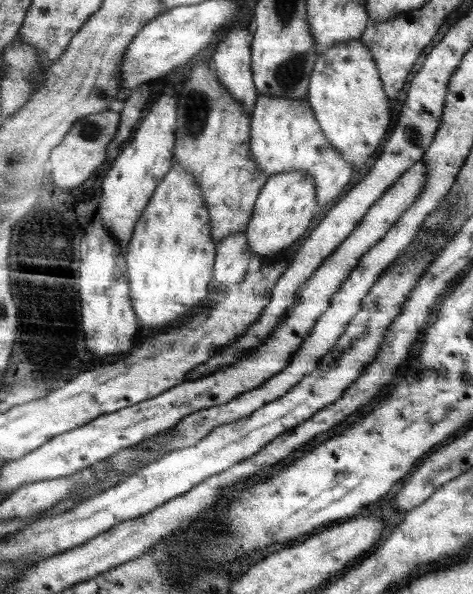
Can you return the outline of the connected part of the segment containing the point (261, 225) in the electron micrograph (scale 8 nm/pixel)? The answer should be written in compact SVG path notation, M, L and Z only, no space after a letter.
M294 170L270 176L258 194L245 230L250 252L261 260L270 262L288 249L294 250L304 238L302 234L306 234L306 230L310 228L317 204L314 178L308 172Z

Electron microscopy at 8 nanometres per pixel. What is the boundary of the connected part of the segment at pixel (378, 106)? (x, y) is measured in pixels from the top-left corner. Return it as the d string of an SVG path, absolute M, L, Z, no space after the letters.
M360 40L340 42L319 53L310 74L306 100L328 144L346 158L354 171L378 150L391 124L390 102L384 94L374 56Z

